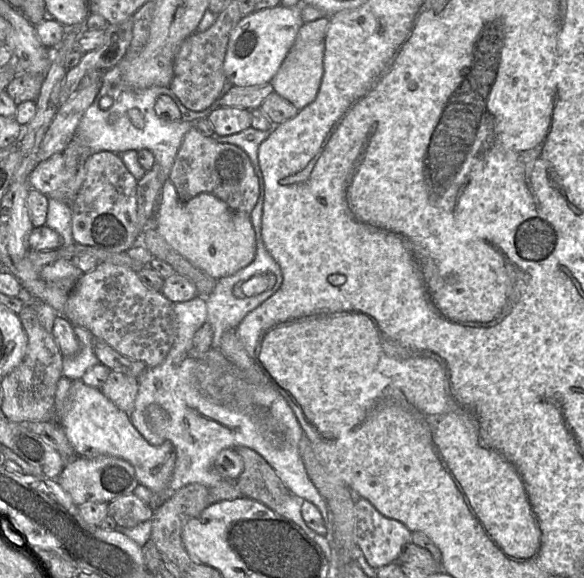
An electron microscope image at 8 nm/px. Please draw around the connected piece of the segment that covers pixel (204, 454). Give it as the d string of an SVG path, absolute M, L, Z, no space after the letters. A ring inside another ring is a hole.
M198 296L183 303L175 303L173 309L176 316L175 341L162 364L147 367L145 372L137 378L139 389L135 407L128 414L131 423L148 443L159 446L169 441L176 451L176 463L169 485L161 493L153 493L154 512L184 486L203 484L210 488L224 481L225 479L216 471L214 462L220 451L232 449L241 456L244 464L242 473L235 480L243 497L258 501L273 510L276 504L283 502L287 494L291 493L314 504L321 512L327 528L327 522L329 522L327 505L306 472L300 455L300 445L304 449L305 438L285 398L270 388L270 384L253 382L246 373L228 361L219 348L213 347L200 357L190 356L195 334L208 321L207 302L204 296ZM150 404L160 406L167 413L167 426L161 432L157 432L158 434L151 430L144 417L144 409Z

